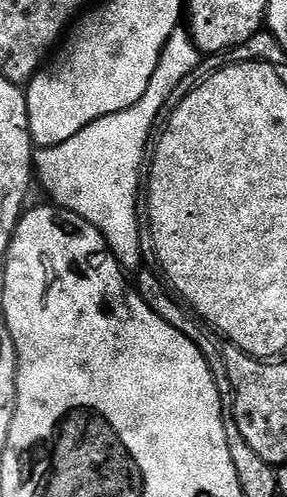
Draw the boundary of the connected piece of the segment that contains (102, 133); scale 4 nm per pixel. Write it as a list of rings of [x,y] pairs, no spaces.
[[[188,30],[173,31],[167,45],[163,45],[163,53],[151,77],[151,85],[147,85],[147,93],[143,93],[143,97],[139,97],[131,109],[111,113],[75,133],[71,141],[43,147],[36,152],[35,175],[39,183],[45,186],[46,193],[53,198],[50,200],[64,211],[75,213],[91,224],[107,241],[122,268],[142,266],[143,223],[137,220],[137,190],[143,187],[143,164],[147,159],[153,122],[165,106],[170,106],[169,98],[179,91],[183,77],[191,74],[201,64],[202,58]]]

